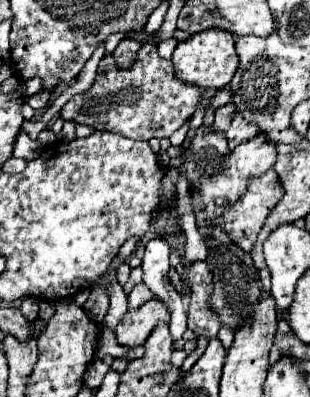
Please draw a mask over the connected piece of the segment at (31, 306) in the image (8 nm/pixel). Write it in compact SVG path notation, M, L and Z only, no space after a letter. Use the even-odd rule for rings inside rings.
M26 299L26 303L22 303L20 305L20 311L22 311L22 315L30 321L30 323L34 323L36 321L36 317L38 317L38 303L36 303L36 299Z

